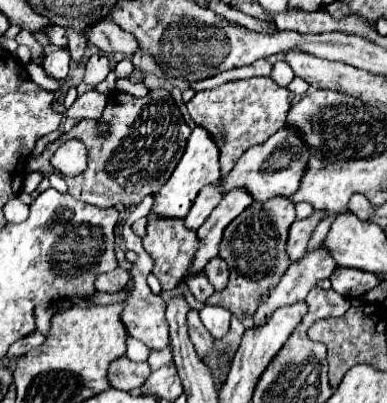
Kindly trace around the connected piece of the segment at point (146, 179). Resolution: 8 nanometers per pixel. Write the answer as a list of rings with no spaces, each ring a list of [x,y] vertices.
[[[163,89],[151,91],[145,97],[133,97],[129,93],[115,91],[113,95],[109,95],[109,103],[101,119],[107,125],[109,135],[97,135],[99,121],[81,119],[61,139],[49,143],[41,155],[33,155],[27,161],[27,171],[39,171],[43,175],[55,173],[51,157],[57,147],[69,139],[79,139],[87,147],[89,163],[83,173],[75,177],[63,177],[69,185],[69,195],[97,207],[113,207],[117,203],[129,207],[141,203],[145,195],[159,191],[169,181],[175,165],[185,151],[185,143],[191,129],[187,127],[171,95]]]

